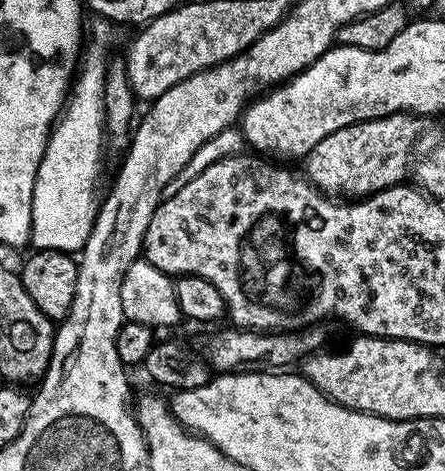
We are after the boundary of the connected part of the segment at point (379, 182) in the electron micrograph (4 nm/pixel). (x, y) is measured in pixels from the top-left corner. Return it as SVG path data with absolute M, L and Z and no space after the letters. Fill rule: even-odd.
M392 113L343 127L311 147L303 159L304 176L320 192L337 199L360 199L402 184L405 172L411 169L409 156L421 137L421 121L420 116L411 113Z

